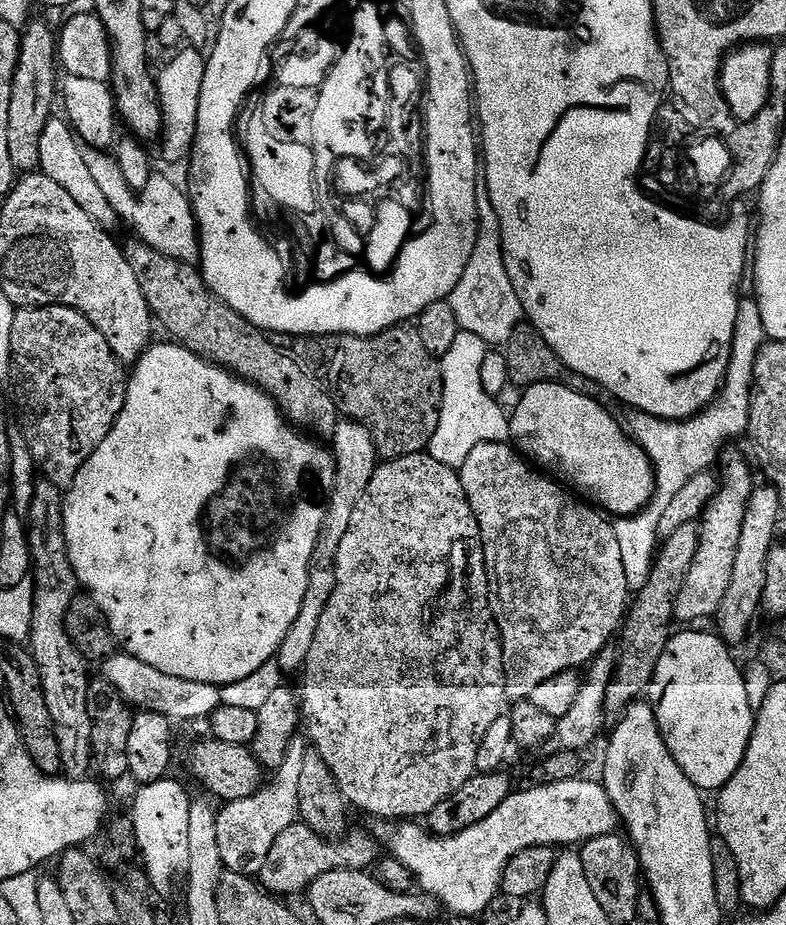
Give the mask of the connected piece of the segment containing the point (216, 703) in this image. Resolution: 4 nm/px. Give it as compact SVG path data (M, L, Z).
M117 654L103 661L103 679L114 686L123 696L125 702L133 709L142 712L153 712L167 716L173 722L179 720L207 721L220 708L221 689L215 684L206 682L190 682L190 678L174 678L170 674L162 674L162 670L154 670L154 666L146 666L146 662L138 662L138 658L127 654Z

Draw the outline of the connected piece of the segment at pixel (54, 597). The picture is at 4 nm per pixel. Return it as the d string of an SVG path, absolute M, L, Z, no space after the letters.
M40 478L34 486L34 502L30 502L30 510L26 517L28 545L32 555L31 579L36 586L34 594L34 618L27 643L34 662L38 662L38 674L42 674L42 690L46 694L46 707L50 709L50 718L54 718L54 734L58 738L58 750L62 750L62 772L69 780L83 780L93 771L94 757L91 742L91 708L88 705L89 661L70 642L68 633L68 611L70 602L81 591L80 580L76 576L74 566L70 562L70 550L66 542L64 529L64 502L66 496L54 482Z

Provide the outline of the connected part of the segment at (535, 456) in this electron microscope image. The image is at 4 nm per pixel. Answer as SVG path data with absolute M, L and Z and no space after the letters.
M531 384L529 388L523 389L521 396L524 397L517 402L516 409L511 409L510 412L510 419L512 421L510 440L533 465L539 466L545 473L551 474L557 481L563 482L573 493L579 494L587 503L603 510L612 518L635 516L636 513L641 512L652 501L652 495L656 493L656 470L652 467L652 459L644 453L644 449L636 443L635 439L625 431L622 424L622 429L620 429L619 422L599 404L601 402L599 399L578 394L574 390L567 388L564 384Z

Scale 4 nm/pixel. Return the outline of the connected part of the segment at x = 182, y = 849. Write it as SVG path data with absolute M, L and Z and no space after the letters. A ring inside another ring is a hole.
M165 778L143 785L130 809L140 847L139 855L142 860L144 856L143 871L148 873L154 886L161 890L168 890L179 872L180 875L187 873L190 862L189 821L192 800L187 790L172 779Z

